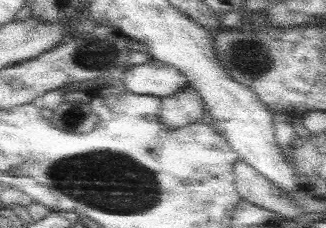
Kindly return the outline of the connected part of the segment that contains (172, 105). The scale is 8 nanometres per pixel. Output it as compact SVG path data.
M190 84L176 95L162 99L161 104L162 123L167 128L180 128L199 122L206 110L200 93Z

